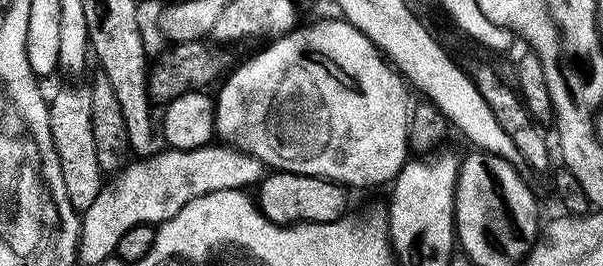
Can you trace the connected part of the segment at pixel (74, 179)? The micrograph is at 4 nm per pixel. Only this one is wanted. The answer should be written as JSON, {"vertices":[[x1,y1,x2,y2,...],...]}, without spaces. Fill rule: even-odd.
{"vertices":[[66,87,58,91,49,100,51,135,55,141,56,153,59,154,60,168,64,175,64,189,68,189,68,201,74,210,83,213,92,205,104,186,104,173,100,169,100,161,96,161,96,140,92,137,92,109,90,108,90,92,78,87]]}

